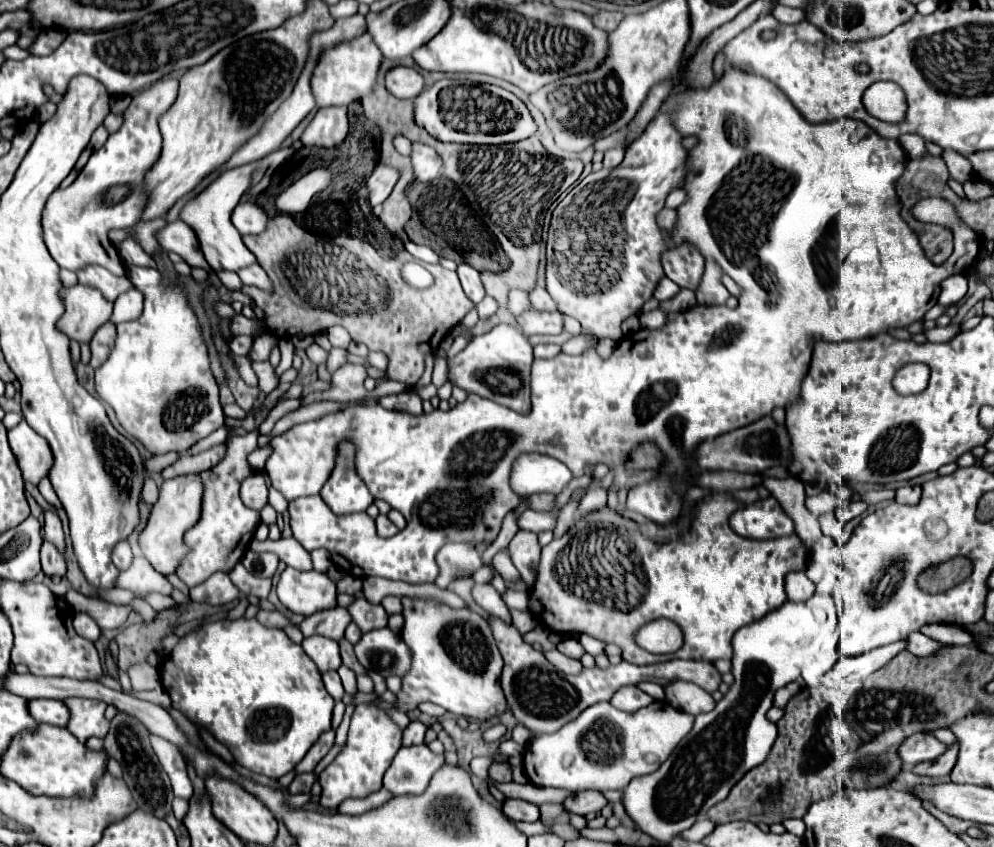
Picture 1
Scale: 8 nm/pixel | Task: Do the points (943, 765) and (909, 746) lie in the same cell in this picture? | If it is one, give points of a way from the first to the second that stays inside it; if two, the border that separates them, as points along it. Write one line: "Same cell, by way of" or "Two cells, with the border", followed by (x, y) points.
Two cells, with the border (909, 768), (916, 766), (921, 762), (937, 761), (937, 758), (940, 758), (949, 749), (949, 745)

